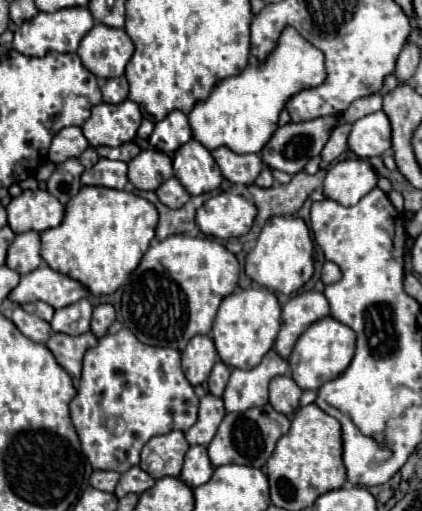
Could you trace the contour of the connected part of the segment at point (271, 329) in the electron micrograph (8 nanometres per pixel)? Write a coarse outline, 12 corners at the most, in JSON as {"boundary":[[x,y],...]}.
{"boundary":[[240,289],[210,337],[228,367],[252,369],[272,349],[280,305],[270,289]]}

